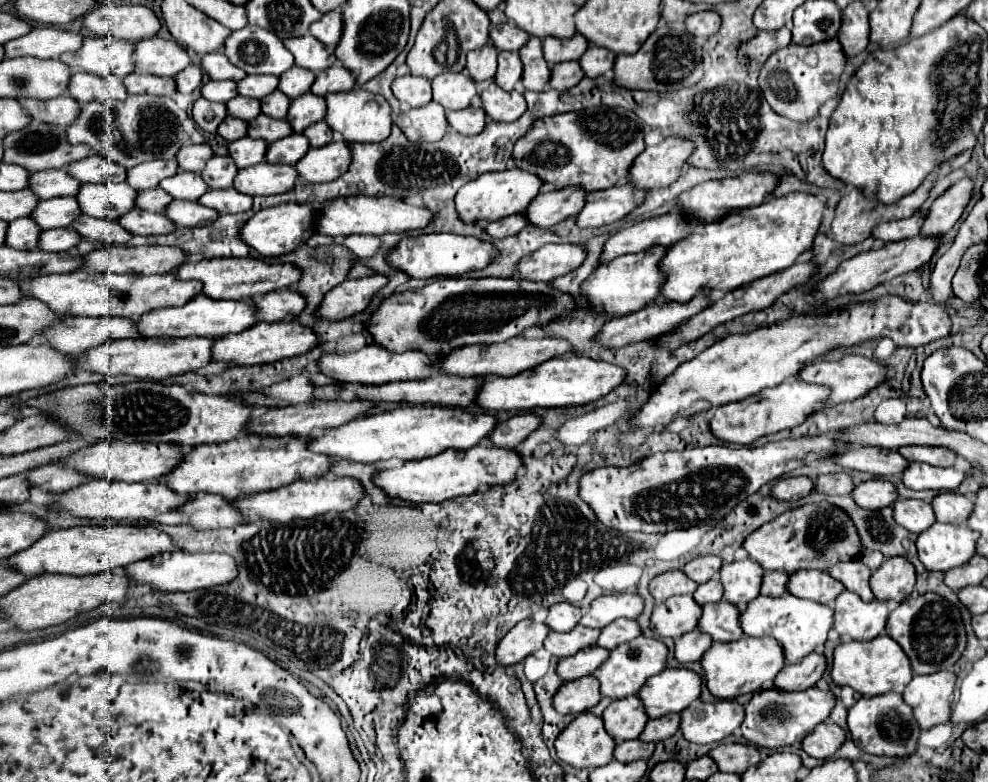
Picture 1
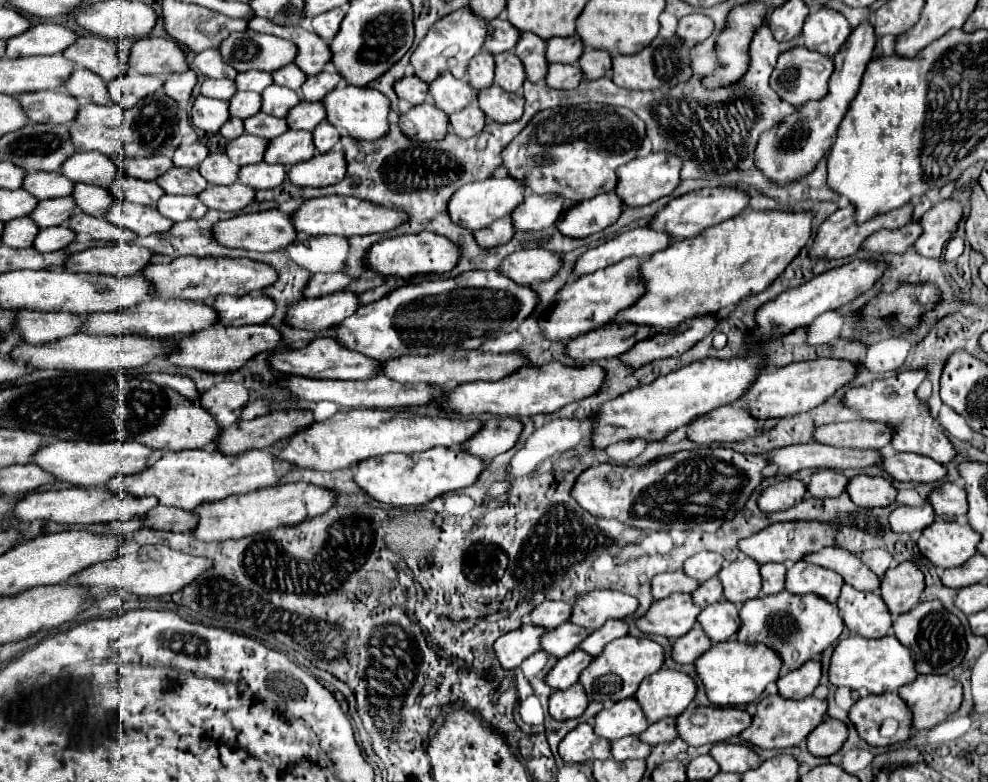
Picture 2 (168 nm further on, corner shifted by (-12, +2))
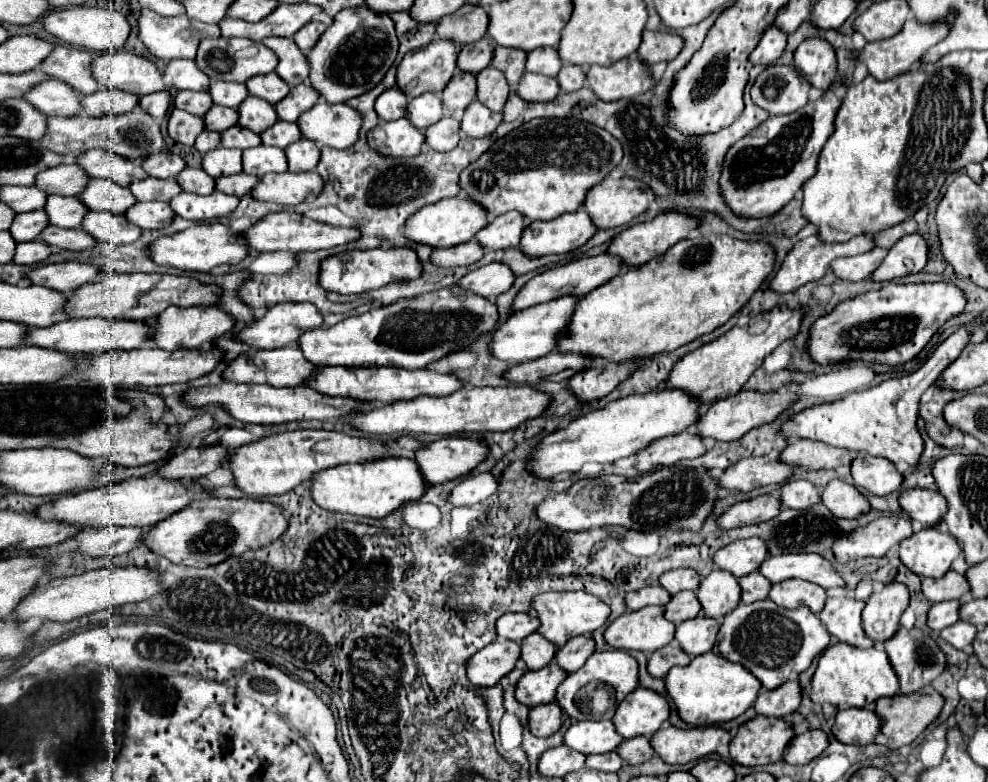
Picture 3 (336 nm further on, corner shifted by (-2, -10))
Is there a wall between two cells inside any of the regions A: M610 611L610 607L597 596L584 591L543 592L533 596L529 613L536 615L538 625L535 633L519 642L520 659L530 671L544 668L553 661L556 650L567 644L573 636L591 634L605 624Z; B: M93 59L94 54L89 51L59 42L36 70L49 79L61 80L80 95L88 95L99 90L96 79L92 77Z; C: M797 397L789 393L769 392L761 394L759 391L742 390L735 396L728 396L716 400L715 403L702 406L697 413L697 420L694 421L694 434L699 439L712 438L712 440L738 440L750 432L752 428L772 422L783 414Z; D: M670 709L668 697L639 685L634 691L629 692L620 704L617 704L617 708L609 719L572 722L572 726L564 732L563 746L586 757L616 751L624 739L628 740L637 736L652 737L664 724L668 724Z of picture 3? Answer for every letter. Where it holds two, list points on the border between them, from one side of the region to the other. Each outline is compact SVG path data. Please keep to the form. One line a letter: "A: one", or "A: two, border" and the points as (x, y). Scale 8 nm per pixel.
A: two, border (535, 633), (540, 633), (557, 648)
B: one
C: one
D: two, border (610, 718), (612, 726), (625, 738)

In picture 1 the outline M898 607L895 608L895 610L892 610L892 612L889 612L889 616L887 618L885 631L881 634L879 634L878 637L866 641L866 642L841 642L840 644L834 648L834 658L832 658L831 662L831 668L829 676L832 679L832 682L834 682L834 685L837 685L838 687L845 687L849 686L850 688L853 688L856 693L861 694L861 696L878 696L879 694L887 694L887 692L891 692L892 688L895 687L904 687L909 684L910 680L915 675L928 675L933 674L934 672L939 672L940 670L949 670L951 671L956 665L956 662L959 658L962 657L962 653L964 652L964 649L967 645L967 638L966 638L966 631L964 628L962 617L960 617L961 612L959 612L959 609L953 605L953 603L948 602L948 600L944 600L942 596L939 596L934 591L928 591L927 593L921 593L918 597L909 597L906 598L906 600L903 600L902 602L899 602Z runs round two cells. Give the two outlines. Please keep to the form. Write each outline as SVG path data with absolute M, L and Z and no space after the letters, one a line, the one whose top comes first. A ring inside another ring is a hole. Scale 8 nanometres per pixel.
M934 591L906 598L897 606L889 612L884 632L900 645L910 660L912 673L928 675L940 670L951 671L967 645L965 625L959 609Z
M885 632L866 642L841 642L834 648L829 676L838 687L849 686L861 696L887 694L892 688L904 687L915 676L910 660L900 645Z

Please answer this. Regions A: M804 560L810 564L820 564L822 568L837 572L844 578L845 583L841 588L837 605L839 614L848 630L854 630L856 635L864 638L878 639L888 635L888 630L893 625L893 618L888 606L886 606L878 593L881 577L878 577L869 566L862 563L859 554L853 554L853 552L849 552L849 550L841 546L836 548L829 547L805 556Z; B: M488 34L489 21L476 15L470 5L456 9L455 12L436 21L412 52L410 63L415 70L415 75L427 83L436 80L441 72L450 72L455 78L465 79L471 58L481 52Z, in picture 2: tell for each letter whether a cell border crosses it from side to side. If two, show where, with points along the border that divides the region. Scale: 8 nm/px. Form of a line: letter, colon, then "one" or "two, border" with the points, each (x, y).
A: two, border (845, 583), (849, 583), (860, 590), (877, 592)
B: one

